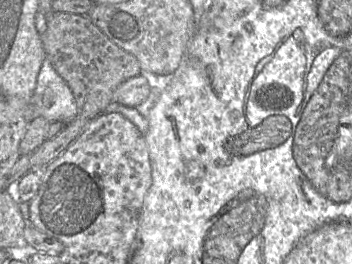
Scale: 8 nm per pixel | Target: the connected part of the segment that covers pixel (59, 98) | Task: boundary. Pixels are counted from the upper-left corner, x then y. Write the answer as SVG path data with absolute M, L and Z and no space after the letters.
M47 57L42 62L32 95L31 108L36 116L65 125L77 114L74 95L65 80L55 71Z

